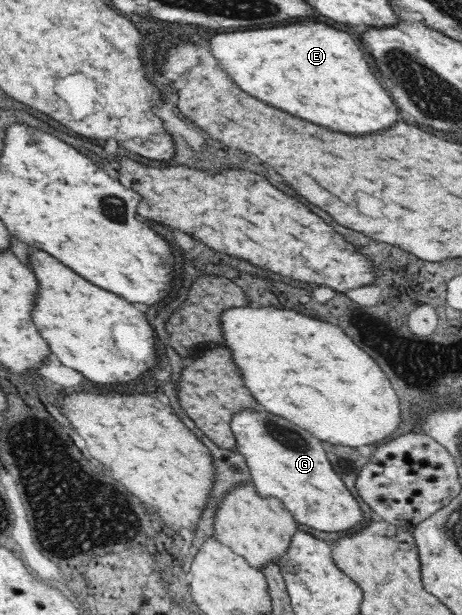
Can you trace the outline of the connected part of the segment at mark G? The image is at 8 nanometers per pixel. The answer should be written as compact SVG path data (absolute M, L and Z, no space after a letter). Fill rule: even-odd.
M245 408L233 415L230 428L236 439L235 451L241 454L249 466L255 492L261 498L277 498L299 524L313 527L323 532L345 533L362 522L362 509L357 504L340 475L333 469L322 441L305 429L287 419L270 413L265 408L251 410Z

